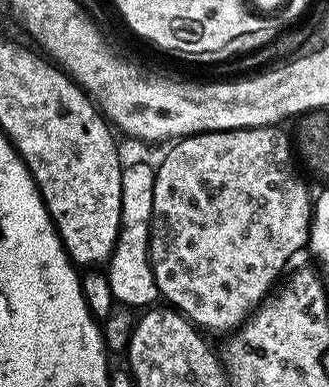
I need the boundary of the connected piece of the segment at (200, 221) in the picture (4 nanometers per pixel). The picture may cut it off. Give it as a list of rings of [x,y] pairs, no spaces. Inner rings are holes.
[[[274,125],[258,126],[248,130],[214,130],[208,134],[191,134],[188,138],[178,139],[170,147],[172,150],[164,156],[163,163],[158,163],[153,184],[151,239],[148,242],[152,272],[162,301],[167,301],[164,303],[170,304],[179,313],[184,314],[200,331],[212,330],[215,334],[223,334],[222,336],[238,331],[239,327],[259,309],[264,299],[272,293],[273,287],[280,281],[279,273],[284,272],[289,256],[297,249],[308,245],[313,194],[307,191],[306,184],[299,179],[299,174],[295,171],[297,162],[293,157],[292,139],[288,135],[286,138],[279,130],[282,129]]]

